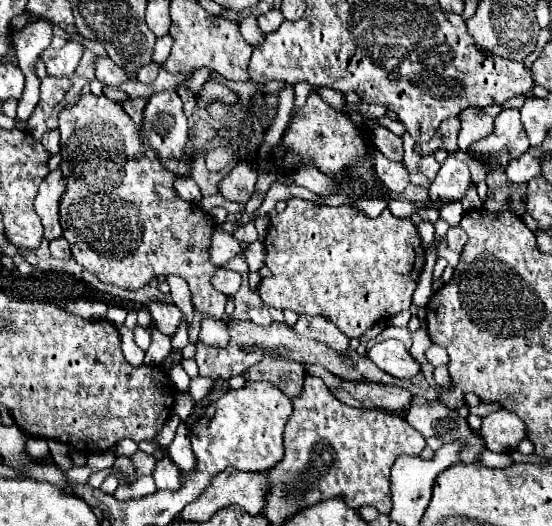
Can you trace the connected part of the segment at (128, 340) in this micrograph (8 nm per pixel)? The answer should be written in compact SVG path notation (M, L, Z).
M120 328L120 336L122 336L122 352L124 352L126 360L132 366L142 366L144 364L144 352L134 344L134 332L128 328Z

